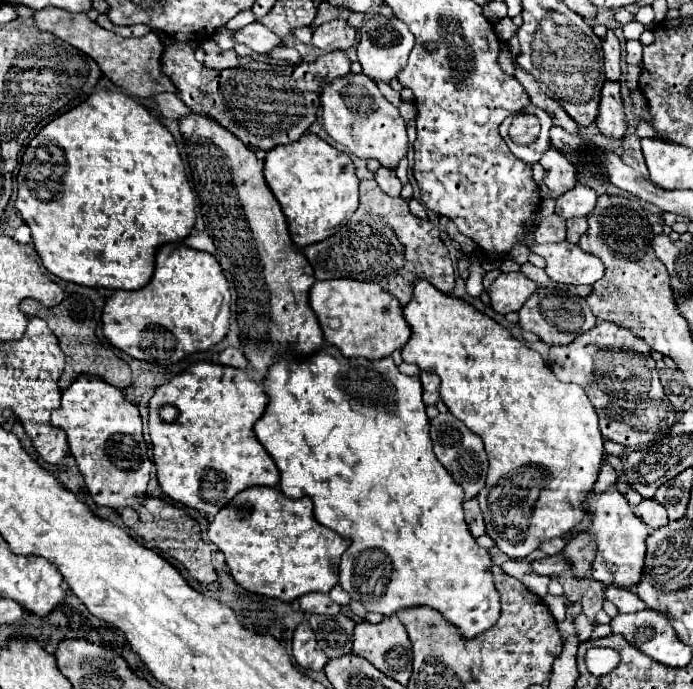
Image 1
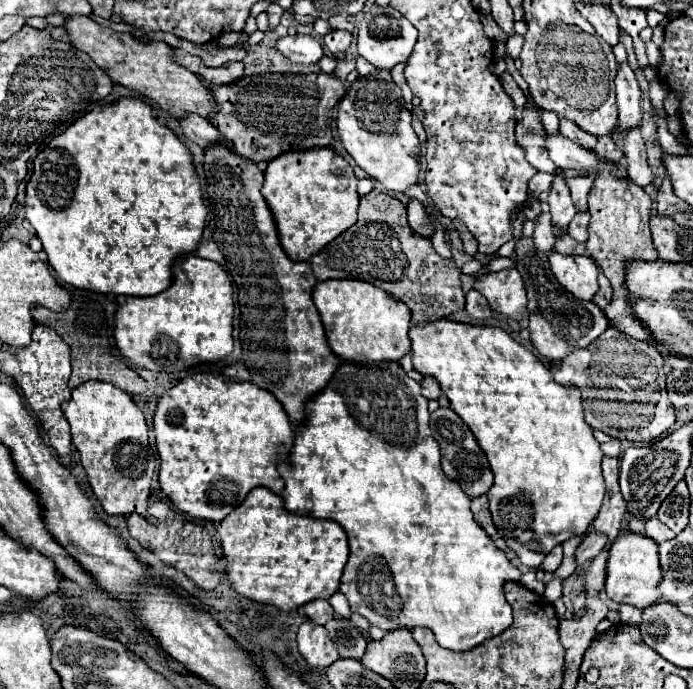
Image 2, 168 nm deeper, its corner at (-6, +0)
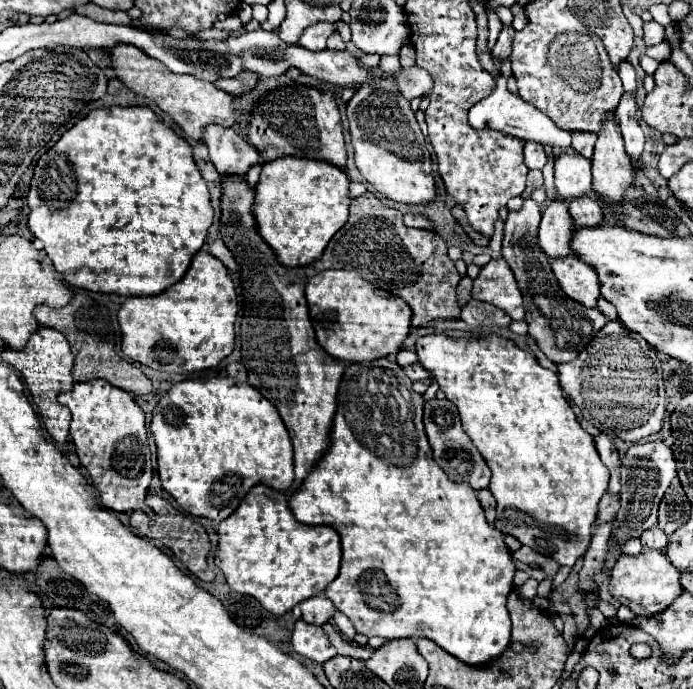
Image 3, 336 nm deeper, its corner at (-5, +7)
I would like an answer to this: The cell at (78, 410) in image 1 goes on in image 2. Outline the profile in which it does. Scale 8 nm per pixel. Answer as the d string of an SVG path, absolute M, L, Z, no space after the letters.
M83 382L63 406L71 424L73 444L79 450L81 464L89 484L107 514L147 514L151 478L157 466L155 454L147 442L147 424L141 408L131 396L107 382Z

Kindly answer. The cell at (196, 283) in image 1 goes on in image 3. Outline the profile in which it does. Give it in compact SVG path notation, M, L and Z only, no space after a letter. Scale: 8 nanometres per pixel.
M198 251L186 275L166 291L150 297L128 297L118 313L122 329L122 353L130 361L166 373L192 373L216 367L234 349L234 321L239 312L236 287L228 269L206 251Z

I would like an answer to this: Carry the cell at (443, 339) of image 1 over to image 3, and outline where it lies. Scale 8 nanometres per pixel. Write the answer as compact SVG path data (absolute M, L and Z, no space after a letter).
M448 331L440 333L440 335L426 335L426 337L420 337L416 341L416 353L418 353L418 361L432 373L432 377L438 381L440 389L446 393L446 399L452 401L456 407L458 407L458 413L460 413L460 419L462 419L462 427L464 431L468 433L468 437L472 439L472 443L476 445L476 449L480 451L480 455L484 457L486 465L490 467L492 471L492 479L490 479L490 491L492 495L496 497L496 527L504 533L504 535L512 535L516 537L522 545L528 545L532 547L536 553L544 555L544 557L550 557L554 559L558 565L566 565L566 567L574 567L574 563L586 553L588 545L590 545L590 539L592 539L592 525L596 521L596 515L598 515L598 503L602 499L602 495L606 493L608 489L608 469L602 465L596 449L594 449L594 441L592 441L592 435L586 433L580 423L576 421L576 415L570 407L570 403L564 399L564 393L558 385L558 375L544 369L536 357L528 351L522 351L518 349L512 341L500 337L500 335L488 335L488 337L481 337L473 332L465 331Z

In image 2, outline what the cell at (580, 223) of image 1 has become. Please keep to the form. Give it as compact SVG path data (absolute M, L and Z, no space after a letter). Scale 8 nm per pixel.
M579 212L575 214L575 218L569 222L567 226L567 232L571 238L575 238L577 242L585 242L587 240L587 224L589 224L589 214L585 212Z

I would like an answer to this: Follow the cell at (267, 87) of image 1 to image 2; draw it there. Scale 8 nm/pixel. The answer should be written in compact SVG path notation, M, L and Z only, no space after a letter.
M325 72L315 76L317 100L313 94L313 74L257 74L243 76L233 84L207 84L207 88L217 106L209 122L233 144L235 152L253 162L269 162L289 148L309 150L315 146L331 146L333 134L329 130L329 118L345 92L343 80Z

